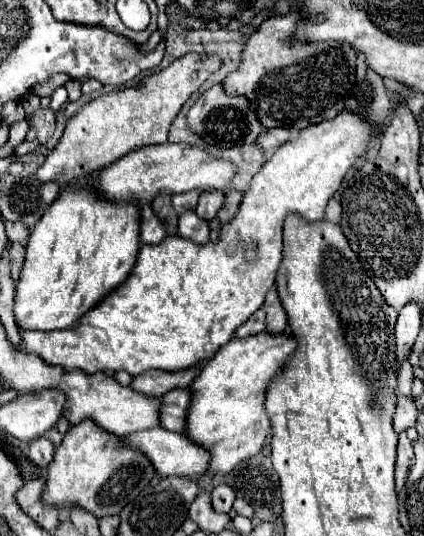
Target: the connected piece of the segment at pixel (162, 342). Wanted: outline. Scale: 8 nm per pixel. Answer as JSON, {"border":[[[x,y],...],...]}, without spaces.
{"border":[[[342,110],[334,120],[324,120],[300,132],[296,140],[282,144],[260,172],[252,178],[240,208],[232,222],[222,224],[220,238],[208,244],[196,244],[180,236],[168,236],[162,244],[144,244],[138,252],[138,264],[132,268],[126,284],[114,290],[94,310],[90,310],[74,330],[22,332],[26,352],[36,352],[48,364],[60,364],[68,370],[80,368],[88,374],[102,370],[126,370],[136,376],[144,370],[178,372],[198,368],[210,360],[216,350],[226,344],[234,330],[262,308],[266,292],[274,286],[276,270],[282,258],[282,220],[290,212],[302,214],[306,220],[324,218],[326,202],[340,186],[344,174],[376,140],[378,132],[360,116]]]}

